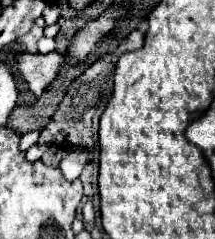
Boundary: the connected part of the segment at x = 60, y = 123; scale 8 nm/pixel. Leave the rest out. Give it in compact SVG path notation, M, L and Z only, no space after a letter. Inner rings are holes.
M140 29L132 31L116 47L116 51L102 55L80 77L76 77L70 83L70 87L68 87L62 103L58 105L58 109L56 109L56 113L52 117L52 121L42 129L38 143L52 143L52 145L60 145L60 147L70 147L70 145L92 147L94 145L94 139L92 139L92 117L94 117L96 107L100 107L110 97L110 89L112 89L112 69L114 69L114 65L116 65L116 61L118 61L118 57L122 53L140 49L142 47L142 41L144 41L144 31L140 31Z

